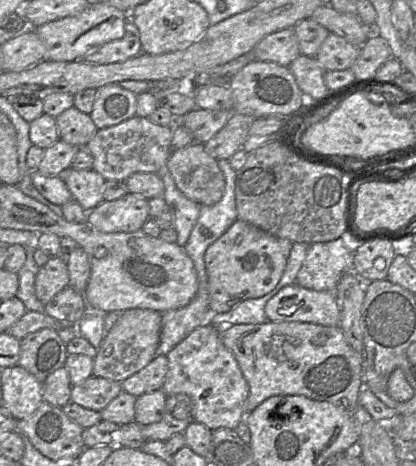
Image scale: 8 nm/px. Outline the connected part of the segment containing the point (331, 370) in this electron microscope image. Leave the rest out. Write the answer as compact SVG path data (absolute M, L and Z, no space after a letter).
M267 320L261 324L236 324L236 325L226 325L219 328L219 335L228 350L234 355L239 368L249 385L249 395L244 406L244 421L245 416L251 413L260 403L271 396L276 395L303 395L308 398L327 401L334 405L341 406L343 409L353 415L355 409L357 408L359 394L363 389L363 354L357 353L348 343L344 332L340 326L323 326L320 324L308 323L308 322L297 322L297 321L270 321Z

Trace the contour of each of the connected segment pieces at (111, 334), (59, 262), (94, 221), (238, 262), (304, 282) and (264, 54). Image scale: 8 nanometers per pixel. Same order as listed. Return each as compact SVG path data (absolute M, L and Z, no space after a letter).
M132 308L121 312L113 327L106 332L97 348L93 362L93 375L122 382L143 369L157 355L162 324L161 312Z
M51 257L39 268L35 278L35 293L43 304L46 305L67 286L69 286L69 271L64 258Z
M132 193L103 201L86 213L86 221L104 233L135 232L141 230L149 218L148 199Z
M237 219L205 251L211 313L228 312L239 303L271 292L286 268L293 242Z
M339 237L309 245L295 283L315 291L334 292L342 275L353 271L354 253Z
M285 28L263 37L253 48L255 60L273 62L288 67L300 55L293 28Z

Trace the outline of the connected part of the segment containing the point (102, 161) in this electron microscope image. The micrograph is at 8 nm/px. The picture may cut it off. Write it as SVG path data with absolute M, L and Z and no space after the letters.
M135 115L118 125L98 129L86 145L93 157L93 169L107 180L126 180L137 172L164 171L171 155L173 127L160 126L147 117Z

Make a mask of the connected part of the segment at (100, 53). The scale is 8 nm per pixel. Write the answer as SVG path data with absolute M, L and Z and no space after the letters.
M129 19L125 26L125 33L122 38L110 41L82 59L88 63L111 64L123 62L133 58L142 52L140 34L137 26Z

